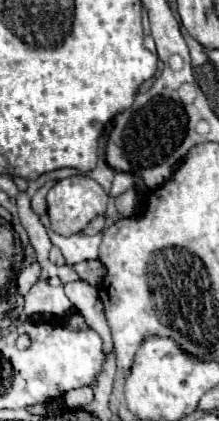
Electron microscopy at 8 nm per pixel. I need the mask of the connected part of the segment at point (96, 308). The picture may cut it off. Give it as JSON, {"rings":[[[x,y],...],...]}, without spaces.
{"rings":[[[72,281],[64,285],[66,297],[74,303],[74,307],[84,315],[86,323],[98,331],[98,335],[104,339],[104,353],[112,351],[112,337],[110,337],[110,327],[104,317],[102,301],[98,297],[98,289],[88,285],[86,281]]]}

